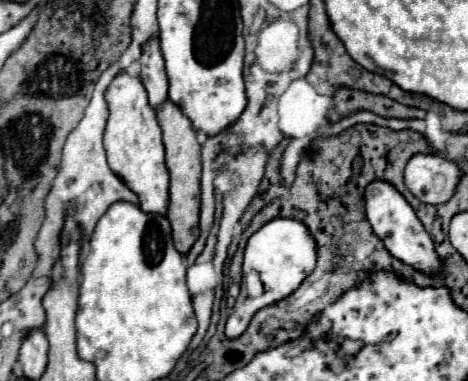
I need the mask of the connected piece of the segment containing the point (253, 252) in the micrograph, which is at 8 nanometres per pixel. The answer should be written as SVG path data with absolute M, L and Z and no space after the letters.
M277 217L277 219L271 219L269 223L265 223L261 229L257 229L247 245L245 245L245 253L243 253L243 271L257 271L261 281L263 281L263 295L259 297L249 297L247 289L243 287L231 313L229 313L229 319L227 319L227 325L225 325L225 333L227 337L235 339L239 337L251 317L261 309L261 307L267 307L267 305L273 305L275 301L281 301L283 297L291 295L299 285L301 281L315 269L315 261L317 261L317 249L315 249L315 241L311 237L311 233L307 233L307 227L301 223L301 221L295 221L295 219L285 219L285 217Z

